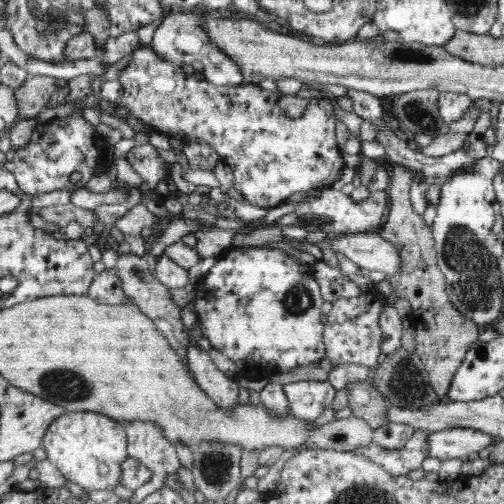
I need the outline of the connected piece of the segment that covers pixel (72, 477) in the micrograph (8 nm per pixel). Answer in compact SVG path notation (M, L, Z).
M67 412L64 416L56 418L44 434L41 446L46 451L47 460L67 478L76 490L88 489L102 490L114 489L117 484L121 484L122 462L129 458L127 453L127 433L126 426L120 426L115 419L92 412Z

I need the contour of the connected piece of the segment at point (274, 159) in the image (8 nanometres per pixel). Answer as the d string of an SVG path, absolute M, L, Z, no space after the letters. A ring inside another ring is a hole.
M148 44L133 50L130 64L120 72L117 79L124 90L118 101L129 109L129 114L142 120L152 130L161 131L169 137L178 134L186 142L208 143L214 147L220 159L233 170L233 187L254 207L269 210L285 202L295 192L312 188L328 189L335 184L340 170L345 167L336 141L336 117L329 95L327 98L308 100L303 114L298 118L290 118L278 107L278 96L274 92L254 83L216 86L201 75L188 78L180 65L160 58Z

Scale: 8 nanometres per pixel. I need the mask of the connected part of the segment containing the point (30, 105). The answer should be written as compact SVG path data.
M29 74L26 82L20 88L14 89L18 116L24 116L24 118L36 116L56 90L58 90L56 78Z

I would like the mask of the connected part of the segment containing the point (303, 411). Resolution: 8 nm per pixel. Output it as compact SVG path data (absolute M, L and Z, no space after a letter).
M305 380L283 385L291 414L304 421L313 422L324 410L330 408L337 390L330 381Z

